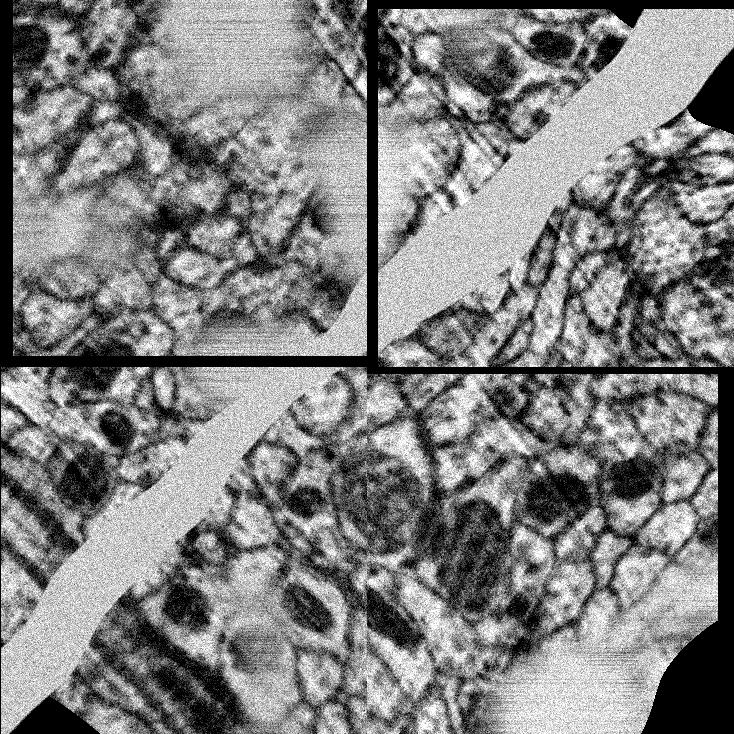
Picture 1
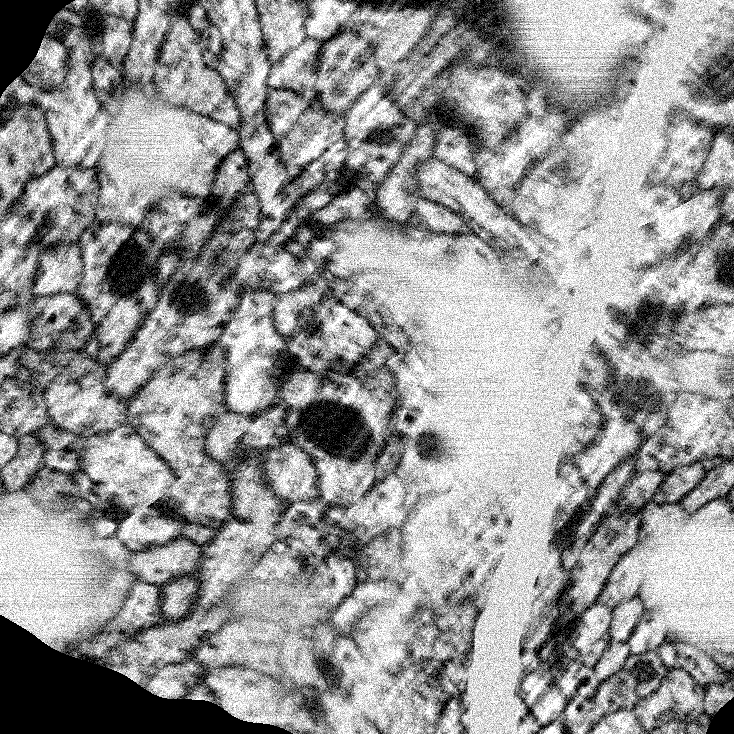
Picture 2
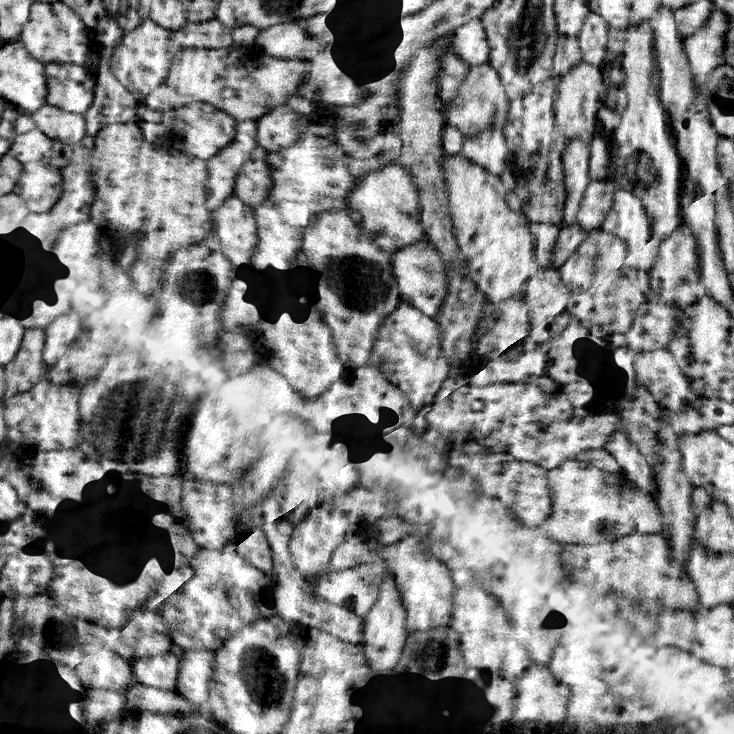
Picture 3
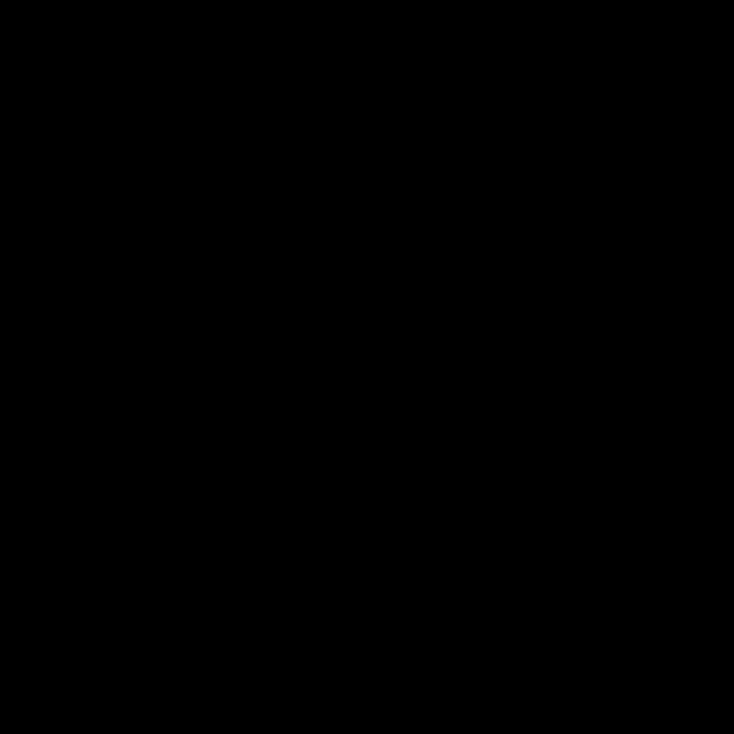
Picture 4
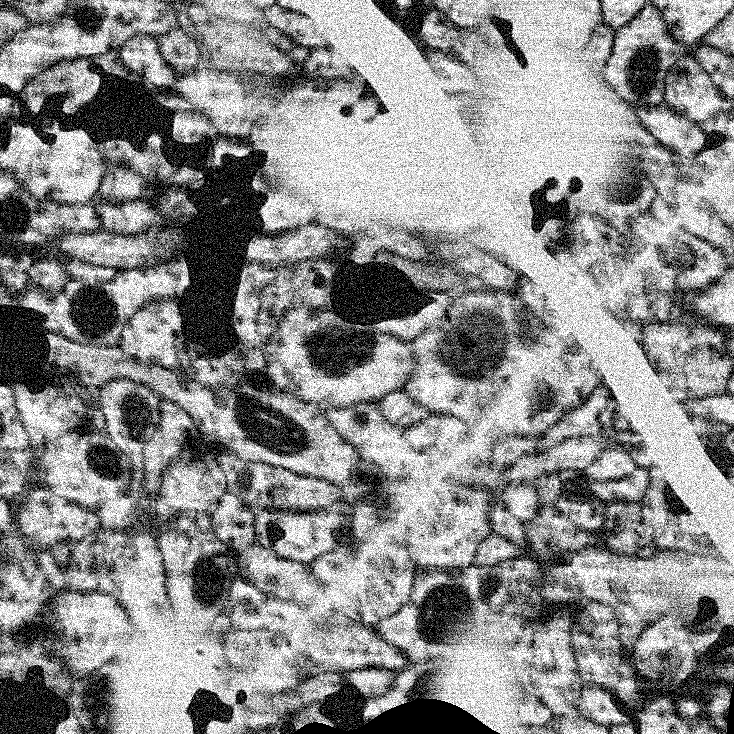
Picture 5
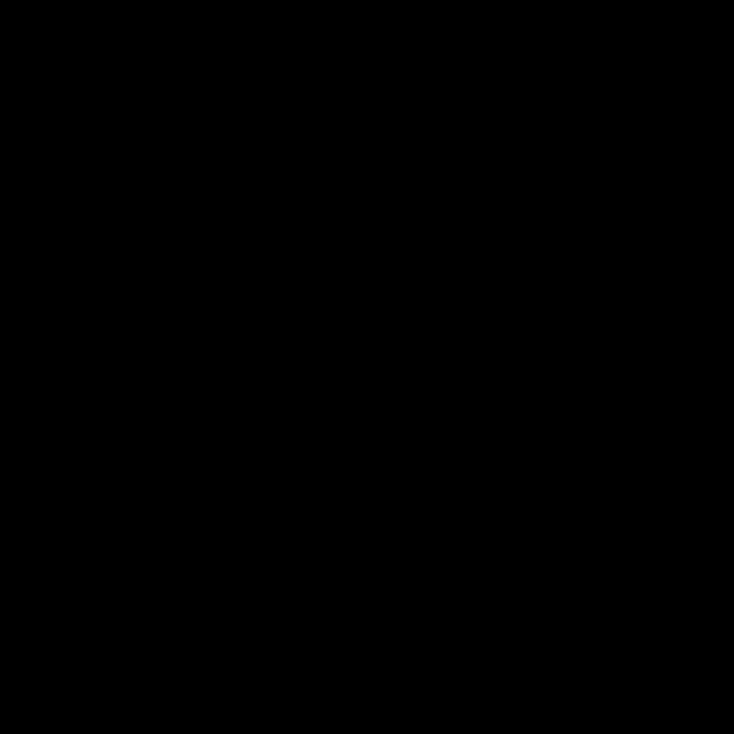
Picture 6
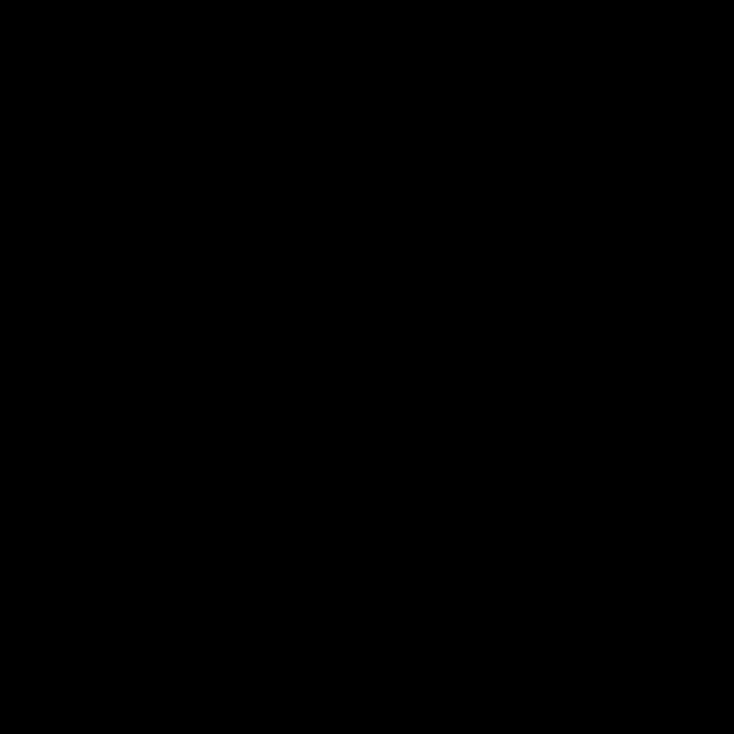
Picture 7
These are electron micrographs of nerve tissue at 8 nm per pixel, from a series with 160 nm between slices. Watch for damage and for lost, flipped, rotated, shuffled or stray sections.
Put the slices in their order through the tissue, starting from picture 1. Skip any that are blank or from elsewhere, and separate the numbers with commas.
1, 3, 2, 5

